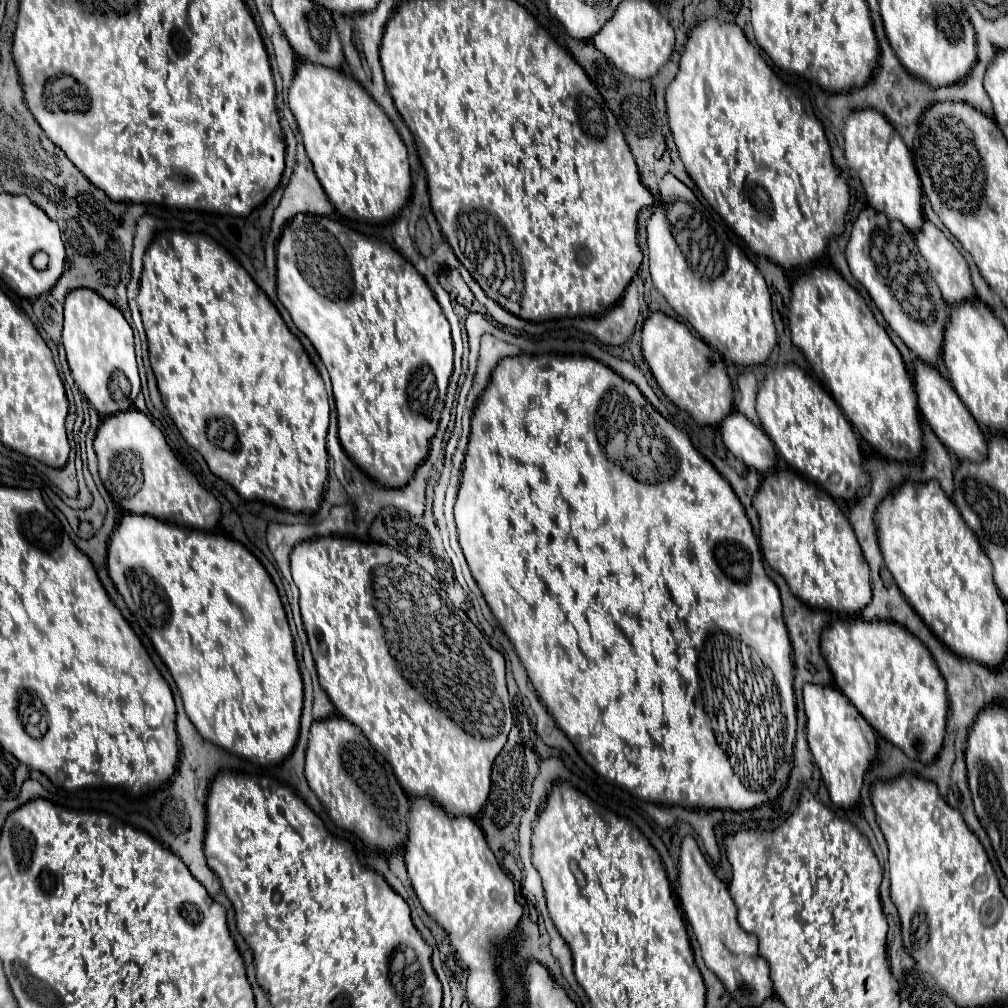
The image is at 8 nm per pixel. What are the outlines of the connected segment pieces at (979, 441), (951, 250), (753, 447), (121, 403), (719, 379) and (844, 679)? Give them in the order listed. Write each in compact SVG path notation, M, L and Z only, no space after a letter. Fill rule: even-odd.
M922 359L914 361L914 389L918 395L918 409L926 419L926 423L930 425L930 429L938 435L938 439L960 459L984 461L988 453L986 453L986 441L980 427L976 425L974 417L968 413L968 409L960 401L952 385L940 375L940 371L934 365Z
M924 219L922 229L918 229L918 231L914 233L914 237L916 237L916 245L918 245L918 249L920 249L920 255L928 261L928 269L930 269L934 281L938 283L944 301L946 301L948 305L954 305L954 303L958 303L958 301L972 299L972 297L974 297L974 287L972 287L972 281L970 281L968 263L966 263L966 259L960 255L960 251L952 245L952 241L948 241L948 237L946 237L934 223L930 223L928 219Z
M732 411L720 423L720 435L728 451L748 467L760 473L774 469L776 451L770 437L740 411Z
M74 289L64 301L64 333L68 365L78 389L100 415L114 415L134 405L140 393L140 377L134 355L134 333L124 315L92 289ZM118 371L118 391L110 391L114 373Z
M662 311L650 313L642 325L642 353L644 353L646 363L650 365L650 371L656 379L658 387L662 389L662 393L682 411L690 413L698 425L718 425L732 411L732 385L730 385L730 377L726 373L722 355L718 351L714 351L698 335L692 335L692 331L684 323L676 321L674 317L666 315Z
M838 621L824 629L822 641L820 641L822 657L826 659L836 687L856 705L856 709L862 713L862 717L892 745L900 747L910 759L932 763L942 747L944 741L944 729L946 729L946 713L948 713L948 701L946 701L946 685L938 671L936 661L932 661L932 653L928 653L928 647L912 633L908 633L904 627L890 623L890 621Z

